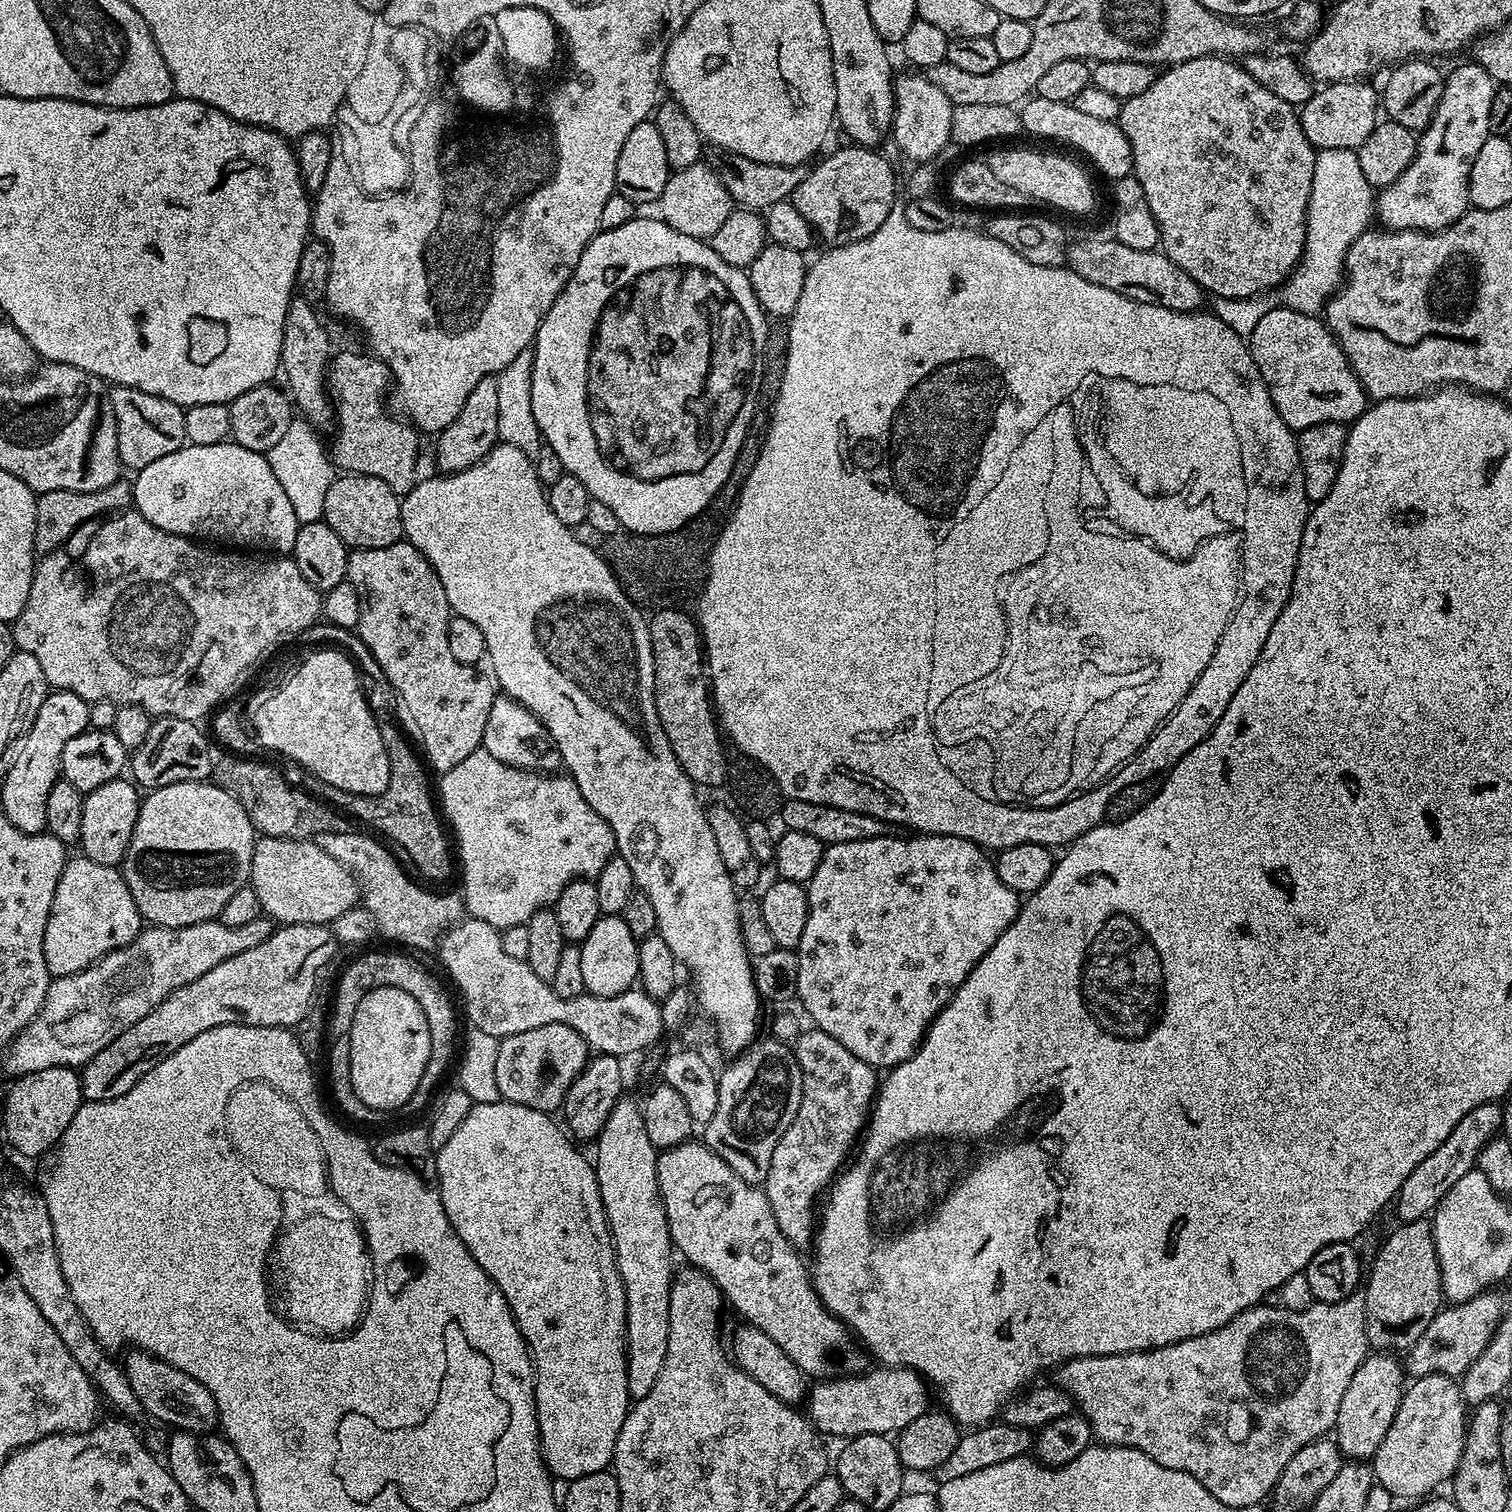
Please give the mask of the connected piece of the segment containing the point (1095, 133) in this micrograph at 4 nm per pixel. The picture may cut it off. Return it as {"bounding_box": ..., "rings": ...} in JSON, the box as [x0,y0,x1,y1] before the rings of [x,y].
{"bounding_box":[1019,96,1133,182],"rings":[[[1041,96],[1029,99],[1019,109],[1019,114],[1020,127],[1025,133],[1041,136],[1044,140],[1057,140],[1060,144],[1077,148],[1082,155],[1088,156],[1089,162],[1102,175],[1109,176],[1109,181],[1115,182],[1133,175],[1132,147],[1117,121],[1101,122],[1098,118],[1082,114],[1082,110],[1078,110],[1075,103],[1050,102]]]}

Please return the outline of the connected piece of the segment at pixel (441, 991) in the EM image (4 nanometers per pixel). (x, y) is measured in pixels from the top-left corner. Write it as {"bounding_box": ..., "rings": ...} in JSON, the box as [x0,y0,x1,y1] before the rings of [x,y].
{"bounding_box":[334,952,458,1096],"rings":[[[368,952],[365,954],[365,956],[358,957],[357,960],[354,961],[353,964],[350,965],[349,968],[346,969],[344,973],[341,974],[340,981],[338,982],[337,980],[335,981],[334,995],[337,996],[338,999],[340,999],[340,1002],[338,1002],[338,1006],[354,1006],[354,1004],[358,1004],[360,999],[362,999],[367,992],[369,992],[370,990],[374,990],[375,988],[397,988],[398,990],[406,990],[406,994],[410,994],[414,998],[414,1002],[418,1002],[418,1006],[422,1006],[422,1014],[426,1014],[426,1026],[430,1026],[430,1062],[426,1066],[426,1070],[424,1071],[422,1076],[424,1078],[424,1092],[427,1092],[429,1095],[432,1096],[434,1089],[436,1088],[436,1083],[438,1083],[440,1080],[440,1075],[442,1075],[443,1072],[447,1070],[448,1063],[450,1063],[450,1065],[453,1063],[454,1054],[452,1056],[452,1051],[454,1051],[455,1048],[457,1051],[458,1048],[458,1036],[456,1040],[456,1012],[458,1016],[457,1005],[455,1004],[456,1008],[454,1005],[452,1005],[452,1000],[450,997],[448,997],[447,990],[444,989],[442,985],[440,985],[440,980],[438,977],[431,976],[431,974],[428,973],[427,970],[424,969],[423,966],[420,965],[418,961],[411,960],[410,957],[403,956],[403,954],[400,952]]]}

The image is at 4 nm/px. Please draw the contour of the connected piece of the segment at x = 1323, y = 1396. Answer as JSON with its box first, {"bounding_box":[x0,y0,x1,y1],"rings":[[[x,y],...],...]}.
{"bounding_box":[1054,1294,1369,1509],"rings":[[[1353,1294],[1333,1304],[1313,1302],[1300,1312],[1286,1307],[1274,1308],[1261,1302],[1254,1308],[1247,1308],[1245,1312],[1240,1312],[1233,1320],[1226,1322],[1226,1326],[1210,1334],[1186,1338],[1182,1342],[1174,1342],[1170,1346],[1161,1348],[1151,1348],[1145,1352],[1123,1352],[1109,1356],[1074,1358],[1059,1365],[1054,1375],[1056,1375],[1055,1383],[1071,1398],[1079,1414],[1088,1420],[1093,1437],[1101,1445],[1142,1450],[1142,1454],[1154,1458],[1154,1462],[1170,1470],[1182,1470],[1198,1478],[1198,1482],[1202,1482],[1202,1486],[1206,1486],[1206,1490],[1210,1490],[1210,1494],[1214,1494],[1218,1502],[1244,1509],[1246,1506],[1255,1504],[1263,1505],[1271,1497],[1282,1470],[1286,1470],[1286,1462],[1290,1462],[1290,1458],[1294,1458],[1294,1454],[1298,1454],[1302,1446],[1313,1444],[1314,1441],[1327,1437],[1335,1429],[1338,1406],[1342,1406],[1342,1394],[1346,1394],[1358,1366],[1362,1366],[1362,1362],[1369,1354],[1364,1298],[1363,1295]]]}

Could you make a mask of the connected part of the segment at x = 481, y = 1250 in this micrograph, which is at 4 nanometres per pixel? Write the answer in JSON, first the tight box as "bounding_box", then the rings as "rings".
{"bounding_box":[434,1099,630,1482],"rings":[[[499,1099],[493,1104],[473,1103],[470,1112],[462,1118],[462,1124],[454,1130],[454,1134],[450,1134],[450,1138],[435,1153],[434,1184],[439,1191],[442,1206],[446,1210],[446,1218],[450,1218],[450,1226],[456,1232],[456,1237],[464,1243],[466,1250],[470,1250],[474,1262],[478,1262],[478,1266],[486,1270],[486,1274],[496,1283],[498,1290],[502,1290],[516,1319],[520,1335],[528,1343],[536,1382],[536,1421],[540,1431],[540,1454],[544,1457],[544,1464],[553,1477],[561,1476],[564,1482],[571,1482],[584,1475],[603,1472],[611,1465],[614,1446],[618,1442],[618,1430],[622,1430],[622,1422],[630,1407],[628,1357],[624,1339],[626,1294],[622,1286],[622,1278],[618,1274],[616,1255],[612,1249],[612,1233],[609,1232],[608,1220],[604,1217],[604,1207],[593,1161],[589,1157],[587,1160],[575,1148],[577,1145],[570,1139],[569,1133],[559,1123],[556,1125],[552,1119],[553,1117],[547,1112],[510,1104],[507,1100]]]}

